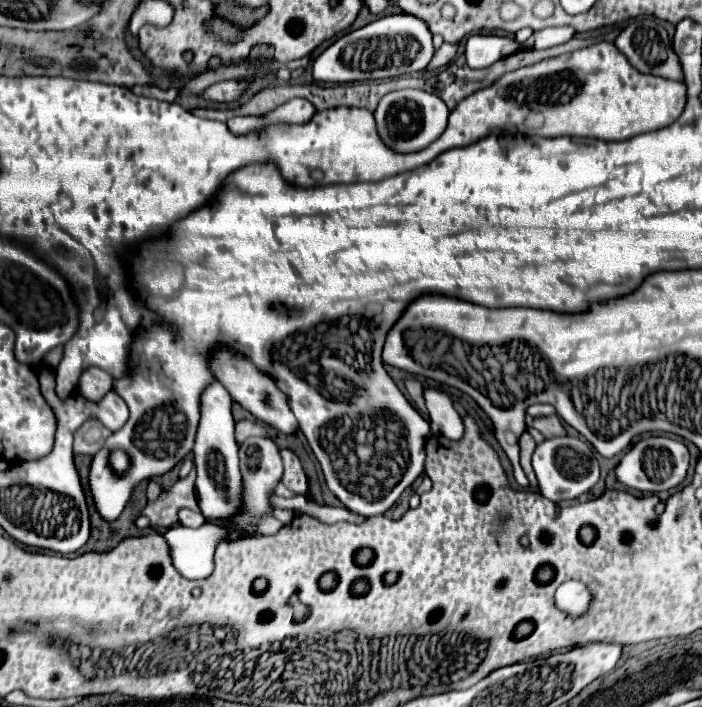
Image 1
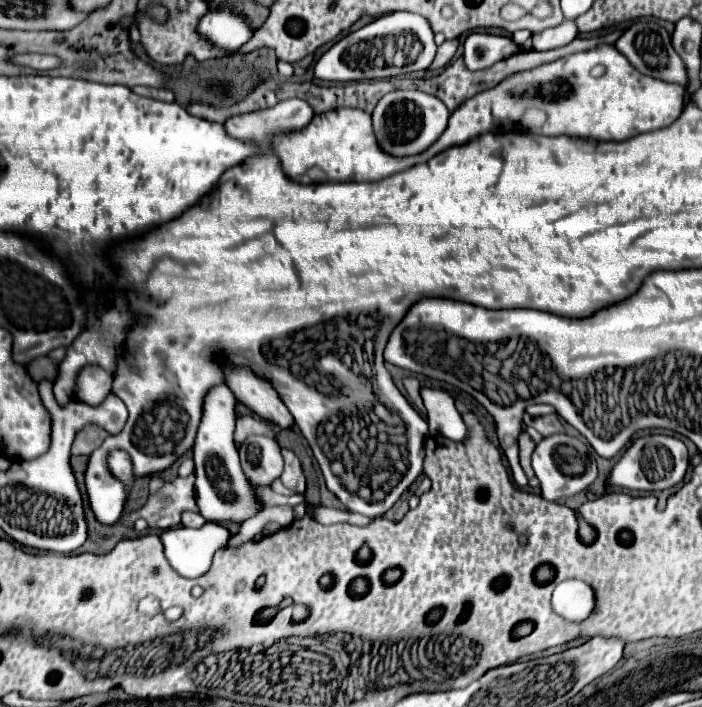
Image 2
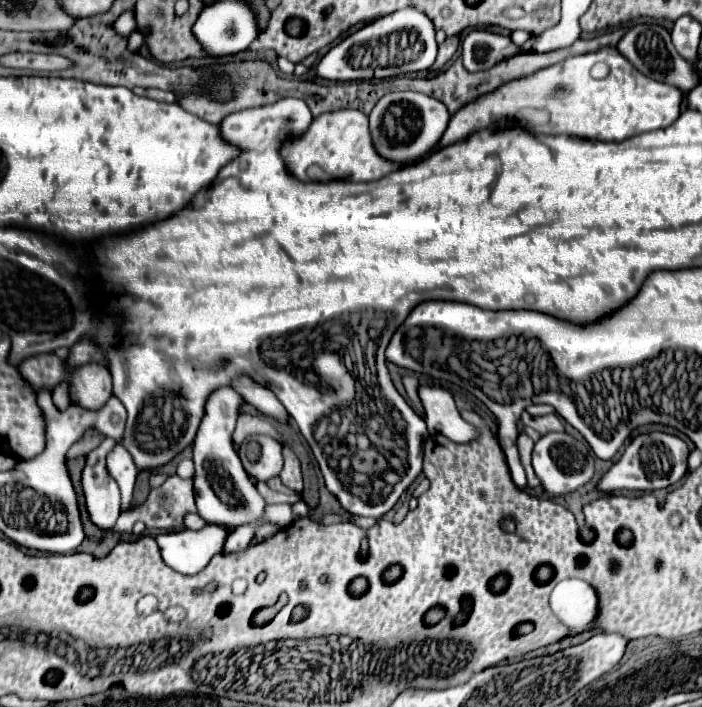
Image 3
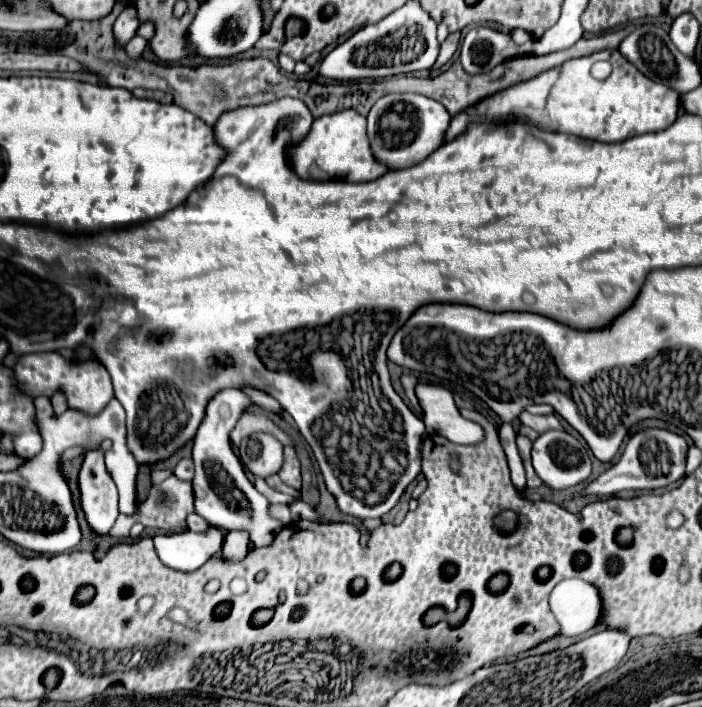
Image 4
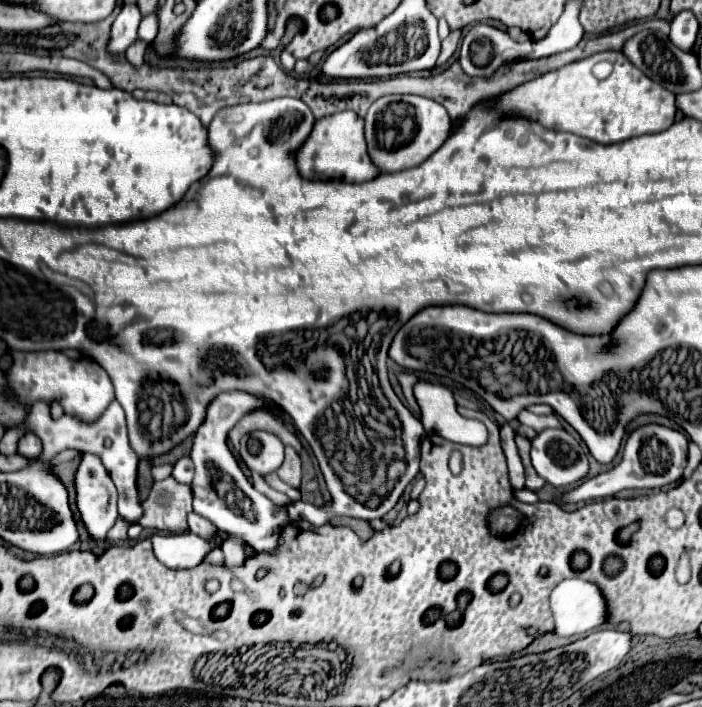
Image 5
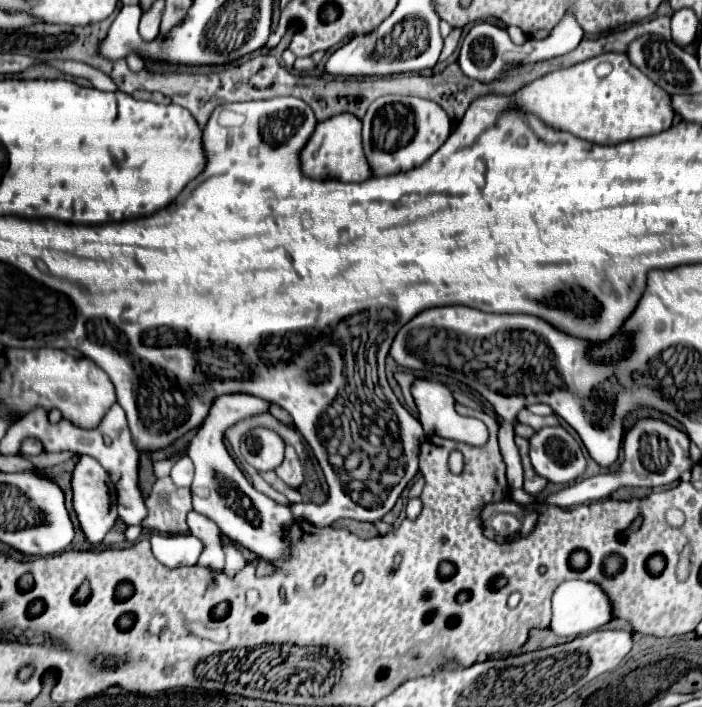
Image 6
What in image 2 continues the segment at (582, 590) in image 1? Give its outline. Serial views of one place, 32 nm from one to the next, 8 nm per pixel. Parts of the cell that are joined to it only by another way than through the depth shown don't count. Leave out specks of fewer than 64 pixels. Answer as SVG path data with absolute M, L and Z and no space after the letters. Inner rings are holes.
M564 580L552 594L552 606L562 618L582 622L594 608L594 592L582 580Z

